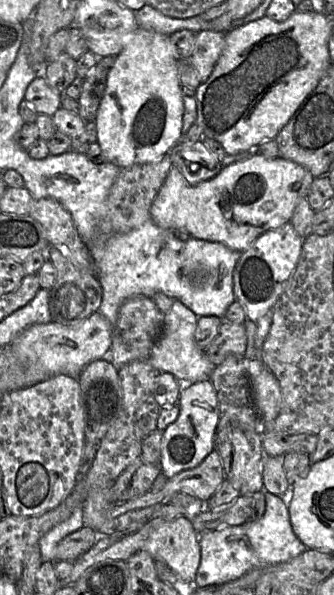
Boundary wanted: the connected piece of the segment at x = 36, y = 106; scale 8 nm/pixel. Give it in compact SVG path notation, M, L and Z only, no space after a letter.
M39 75L29 84L24 99L38 114L53 116L61 107L62 94L52 88L43 75Z

